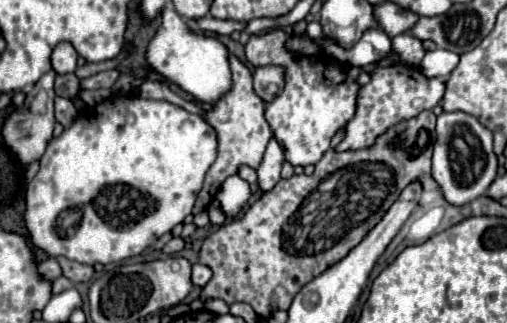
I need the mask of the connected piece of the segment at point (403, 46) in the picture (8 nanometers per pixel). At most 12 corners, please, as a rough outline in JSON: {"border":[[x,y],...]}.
{"border":[[396,35],[392,47],[406,65],[420,65],[426,53],[420,39]]}

